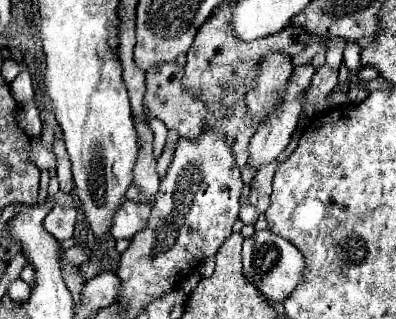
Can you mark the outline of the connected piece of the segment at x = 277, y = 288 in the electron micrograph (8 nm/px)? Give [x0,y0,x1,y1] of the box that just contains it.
[242,230,304,302]

